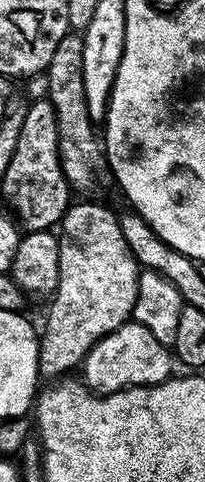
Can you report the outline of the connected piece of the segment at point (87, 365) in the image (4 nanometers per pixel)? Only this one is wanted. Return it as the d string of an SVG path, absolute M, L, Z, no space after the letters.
M134 320L97 339L82 361L82 381L93 394L113 394L131 386L156 386L173 377L174 354L163 346L147 328Z

